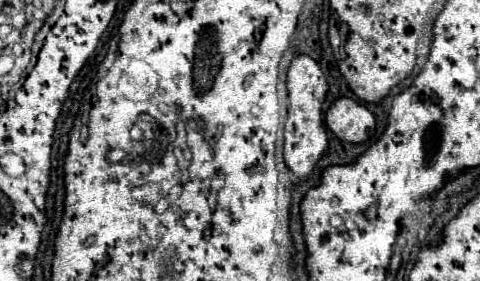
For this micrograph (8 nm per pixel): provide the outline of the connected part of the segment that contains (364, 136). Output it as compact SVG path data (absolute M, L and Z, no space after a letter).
M337 99L327 115L325 115L327 127L347 143L363 143L367 141L375 131L375 117L367 107L353 99Z

